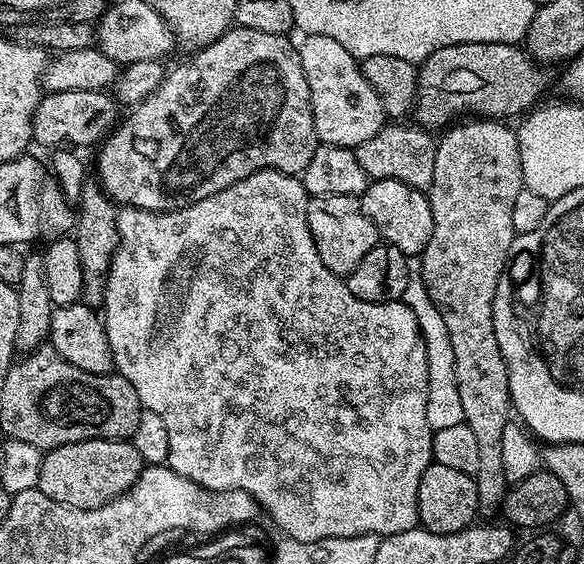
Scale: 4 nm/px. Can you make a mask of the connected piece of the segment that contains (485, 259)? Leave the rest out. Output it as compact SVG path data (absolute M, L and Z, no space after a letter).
M478 116L468 117L460 120L444 129L438 135L435 147L437 148L437 161L433 166L433 184L427 194L427 199L433 212L433 236L429 236L429 244L423 249L421 255L421 273L423 283L429 292L429 300L437 304L437 312L441 312L441 317L445 319L445 328L449 331L449 341L453 343L453 364L457 372L457 393L461 395L461 412L467 427L472 430L477 439L477 449L481 468L473 475L477 484L477 496L479 497L479 514L484 519L491 520L494 514L498 515L503 509L503 497L507 495L509 483L505 476L505 460L508 455L503 451L503 433L507 430L507 421L513 418L513 407L511 405L511 393L509 392L509 376L507 375L507 365L501 356L501 348L497 344L497 332L493 332L493 300L497 292L497 284L503 277L507 264L511 256L511 245L515 243L517 237L513 228L513 204L517 200L517 192L525 189L523 184L523 173L521 172L521 148L519 147L519 135L513 129L510 130L508 123L503 120L493 118L480 118Z

